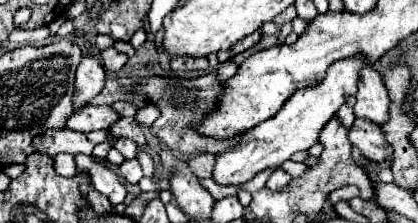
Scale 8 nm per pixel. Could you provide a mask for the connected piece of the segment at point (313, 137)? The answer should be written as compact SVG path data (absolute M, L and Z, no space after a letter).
M349 57L349 59L341 59L333 63L327 69L327 77L323 79L323 83L319 83L317 87L299 89L293 97L289 97L289 101L283 105L283 109L275 117L245 131L239 137L239 143L233 145L233 149L227 149L225 153L217 155L217 161L213 167L213 181L219 185L243 185L251 181L259 171L279 167L283 161L291 157L291 153L307 151L311 145L315 145L323 125L345 103L343 95L347 93L355 95L357 83L359 83L359 71L367 67L367 63L361 63L361 61L363 61L361 57Z

